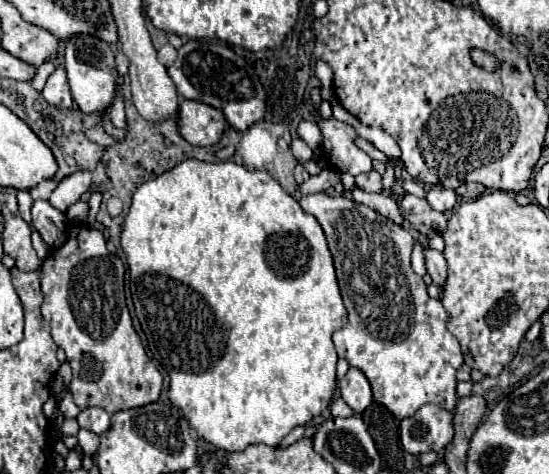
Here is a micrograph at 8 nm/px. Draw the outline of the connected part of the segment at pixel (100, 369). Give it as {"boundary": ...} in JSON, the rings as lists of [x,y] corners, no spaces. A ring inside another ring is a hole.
{"boundary":[[[68,225],[68,241],[52,249],[42,265],[42,317],[50,323],[54,343],[66,351],[72,365],[74,403],[80,409],[96,405],[112,415],[158,401],[164,379],[134,331],[124,297],[126,267],[118,255],[108,253],[102,231]],[[74,265],[86,265],[86,271]]]}

